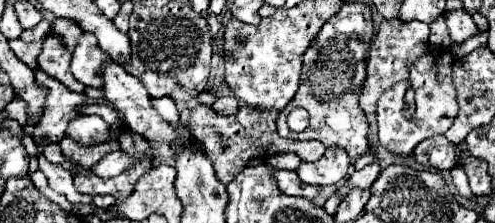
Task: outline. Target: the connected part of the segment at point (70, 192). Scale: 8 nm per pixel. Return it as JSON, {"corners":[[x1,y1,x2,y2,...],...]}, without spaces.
{"corners":[[37,145,37,159,39,159,39,169,47,175,51,189,63,193,63,195,69,199,69,203,73,203,73,205,91,203,91,197,89,197,89,195,83,195,83,193,79,193,79,191,73,187,73,179,69,177,67,169,59,169,59,165,51,165,51,163,43,157,43,145]]}

